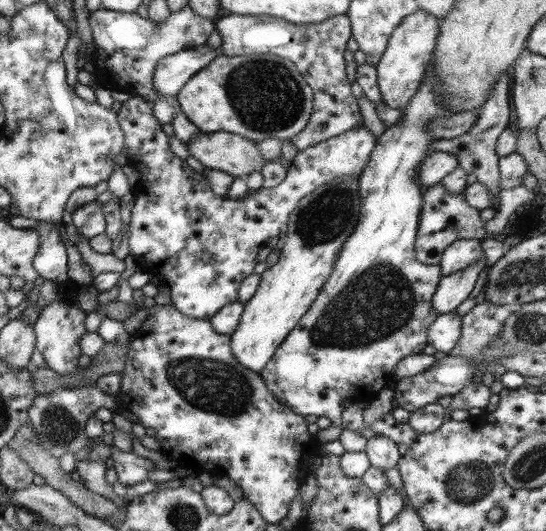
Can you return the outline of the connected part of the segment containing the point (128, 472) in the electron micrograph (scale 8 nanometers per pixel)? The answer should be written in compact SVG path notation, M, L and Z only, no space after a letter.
M111 445L112 467L116 470L117 481L128 487L134 483L147 480L147 473L151 469L150 461L139 455L133 454L131 450L121 451Z

